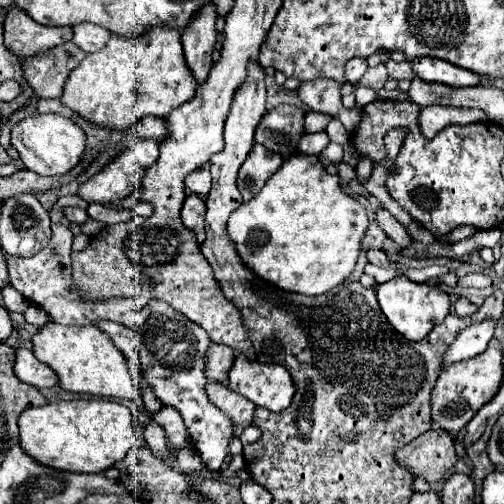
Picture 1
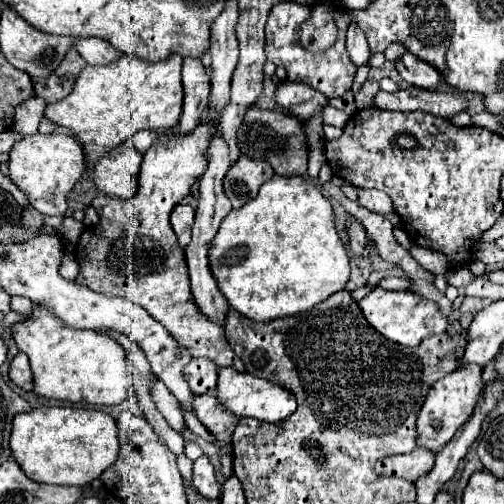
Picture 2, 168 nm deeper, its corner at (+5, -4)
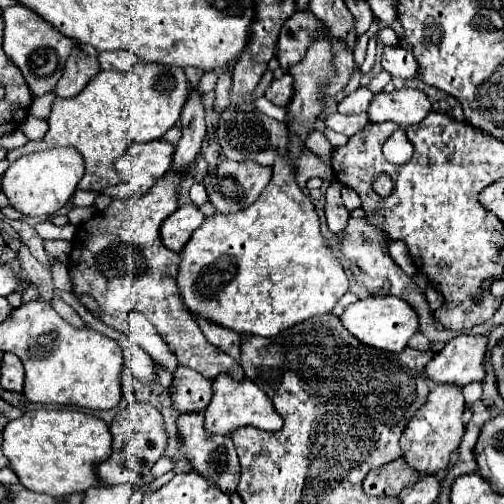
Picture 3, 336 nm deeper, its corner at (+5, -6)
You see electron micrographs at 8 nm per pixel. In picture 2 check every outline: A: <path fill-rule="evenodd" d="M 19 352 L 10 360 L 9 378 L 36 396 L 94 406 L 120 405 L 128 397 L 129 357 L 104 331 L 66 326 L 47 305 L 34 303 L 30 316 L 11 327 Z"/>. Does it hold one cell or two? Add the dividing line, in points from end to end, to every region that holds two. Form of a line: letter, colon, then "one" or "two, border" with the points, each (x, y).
A: two, border (19, 352), (21, 351), (28, 358), (32, 374), (32, 390)

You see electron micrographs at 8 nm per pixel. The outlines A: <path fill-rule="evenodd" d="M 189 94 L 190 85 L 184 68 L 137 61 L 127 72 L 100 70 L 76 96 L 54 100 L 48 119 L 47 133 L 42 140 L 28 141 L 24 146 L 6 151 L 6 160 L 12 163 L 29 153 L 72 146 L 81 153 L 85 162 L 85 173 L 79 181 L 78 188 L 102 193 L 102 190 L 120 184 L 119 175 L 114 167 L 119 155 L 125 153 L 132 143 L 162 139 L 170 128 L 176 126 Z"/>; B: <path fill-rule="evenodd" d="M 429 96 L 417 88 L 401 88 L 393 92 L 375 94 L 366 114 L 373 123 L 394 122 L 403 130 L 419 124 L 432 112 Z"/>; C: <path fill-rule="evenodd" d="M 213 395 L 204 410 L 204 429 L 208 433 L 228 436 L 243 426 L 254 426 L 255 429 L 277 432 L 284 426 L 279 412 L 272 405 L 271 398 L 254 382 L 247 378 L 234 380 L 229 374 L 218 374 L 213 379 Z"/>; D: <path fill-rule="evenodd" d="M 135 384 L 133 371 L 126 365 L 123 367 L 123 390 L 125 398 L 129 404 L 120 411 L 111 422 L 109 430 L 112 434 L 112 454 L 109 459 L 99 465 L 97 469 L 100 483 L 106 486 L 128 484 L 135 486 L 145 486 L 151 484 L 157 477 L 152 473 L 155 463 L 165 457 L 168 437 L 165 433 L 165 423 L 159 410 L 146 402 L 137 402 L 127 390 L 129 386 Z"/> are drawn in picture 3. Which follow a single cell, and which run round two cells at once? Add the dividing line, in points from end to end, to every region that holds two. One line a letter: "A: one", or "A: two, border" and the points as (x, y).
A: one
B: one
C: one
D: one

